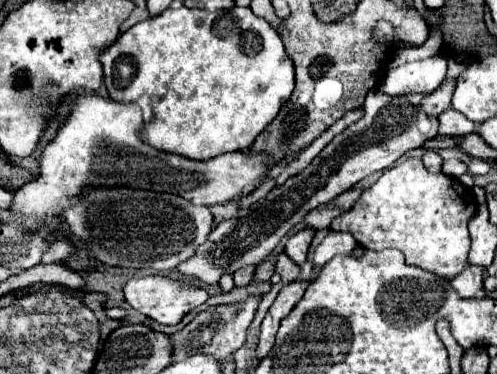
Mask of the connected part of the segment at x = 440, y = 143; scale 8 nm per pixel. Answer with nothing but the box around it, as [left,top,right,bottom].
[423,135,463,149]

